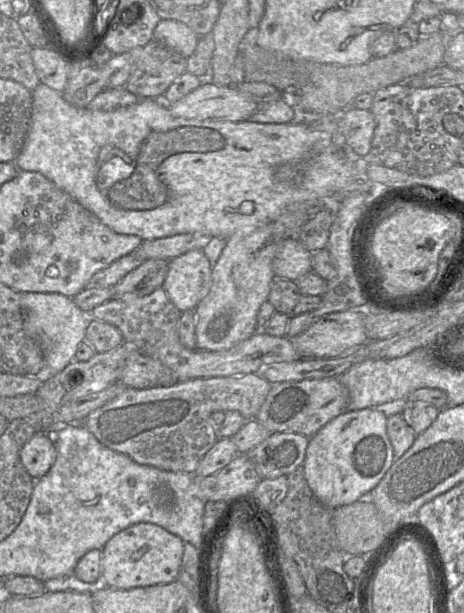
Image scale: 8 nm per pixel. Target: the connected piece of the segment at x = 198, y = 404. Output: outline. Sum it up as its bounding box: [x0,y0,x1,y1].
[77,373,272,473]

